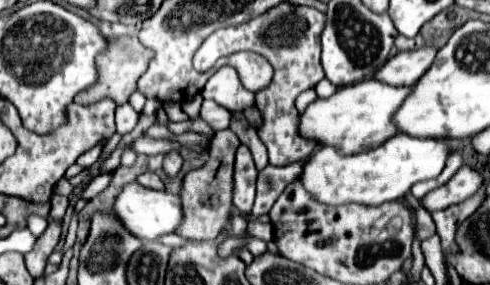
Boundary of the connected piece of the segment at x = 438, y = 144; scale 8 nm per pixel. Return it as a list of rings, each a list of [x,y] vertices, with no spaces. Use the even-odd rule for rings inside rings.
[[[394,134],[378,148],[360,154],[342,156],[330,146],[312,152],[312,156],[306,160],[302,168],[300,182],[306,188],[306,192],[310,192],[310,196],[314,196],[314,200],[322,204],[378,206],[402,198],[416,182],[436,178],[442,172],[446,158],[448,158],[446,140]]]

